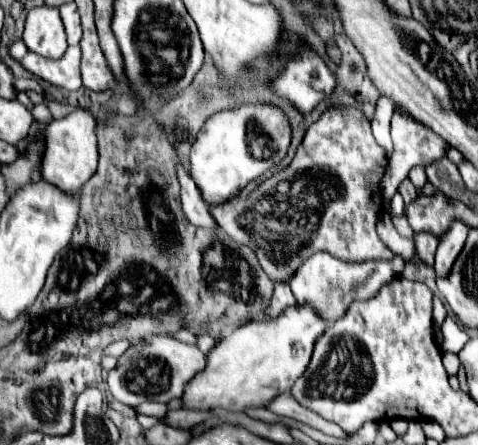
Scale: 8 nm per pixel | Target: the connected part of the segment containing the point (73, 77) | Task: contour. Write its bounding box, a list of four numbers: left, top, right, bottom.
[21,45,83,91]

